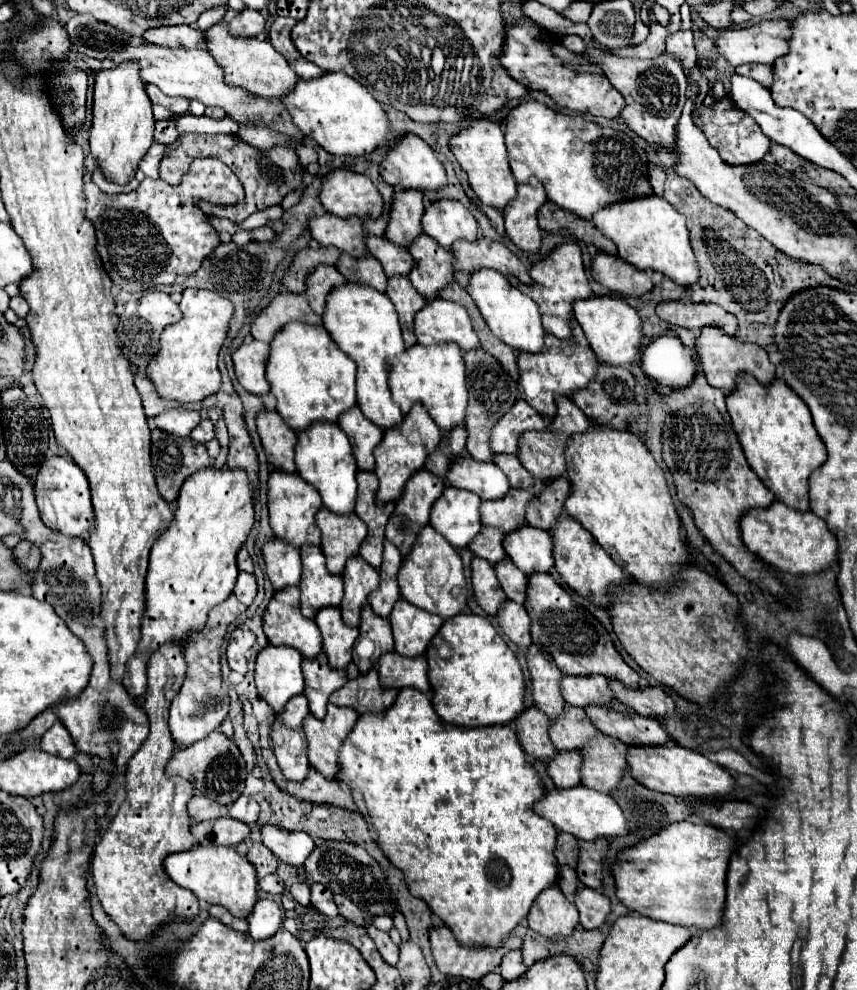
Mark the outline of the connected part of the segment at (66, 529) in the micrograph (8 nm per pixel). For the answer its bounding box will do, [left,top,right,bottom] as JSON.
[35,456,93,540]

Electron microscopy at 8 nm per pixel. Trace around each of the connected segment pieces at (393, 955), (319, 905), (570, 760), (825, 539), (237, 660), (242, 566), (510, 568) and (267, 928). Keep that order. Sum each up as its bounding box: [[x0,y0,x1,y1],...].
[[367,926,399,966],[309,882,339,920],[547,752,581,788],[741,502,837,576],[227,626,255,674],[237,548,253,574],[493,558,527,604],[247,898,283,940]]

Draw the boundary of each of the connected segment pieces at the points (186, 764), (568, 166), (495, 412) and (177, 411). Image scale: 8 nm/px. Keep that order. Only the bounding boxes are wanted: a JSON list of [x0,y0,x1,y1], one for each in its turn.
[[165,732,247,806],[503,100,653,220],[463,348,517,462],[155,408,201,436]]

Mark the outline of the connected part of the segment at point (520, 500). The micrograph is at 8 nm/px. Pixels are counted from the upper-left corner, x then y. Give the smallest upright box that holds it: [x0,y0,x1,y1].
[479,488,533,532]

